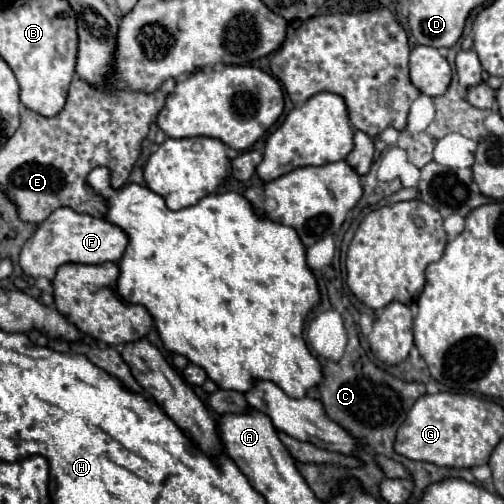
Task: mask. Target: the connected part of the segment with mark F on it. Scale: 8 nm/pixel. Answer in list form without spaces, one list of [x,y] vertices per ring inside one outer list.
[[[58,208],[38,226],[34,236],[28,238],[26,246],[22,246],[20,266],[26,276],[32,278],[44,276],[52,280],[58,266],[66,262],[78,264],[118,262],[120,256],[124,254],[124,248],[128,248],[128,234],[122,228],[116,228],[116,224],[108,222],[106,218],[80,214],[72,208]]]

